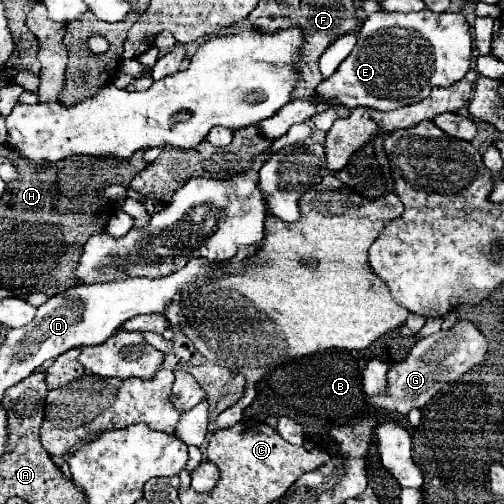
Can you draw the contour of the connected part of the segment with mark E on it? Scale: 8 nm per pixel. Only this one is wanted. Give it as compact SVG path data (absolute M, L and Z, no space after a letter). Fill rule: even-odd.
M380 10L364 20L352 54L340 64L336 74L320 84L320 94L324 94L324 98L340 98L348 110L358 106L398 110L428 98L434 86L452 86L456 80L464 78L470 70L470 60L472 36L462 12L432 14L420 10L388 14ZM398 26L404 32L398 34Z

